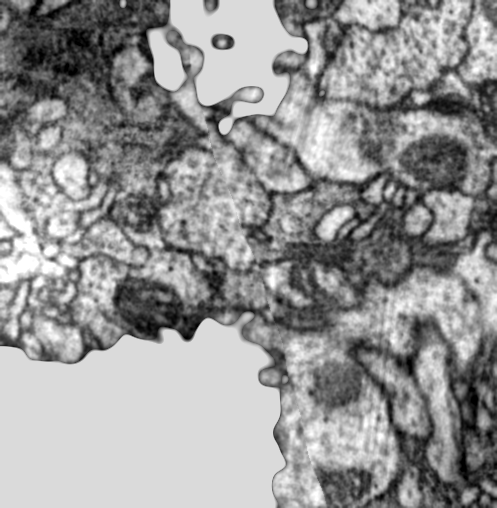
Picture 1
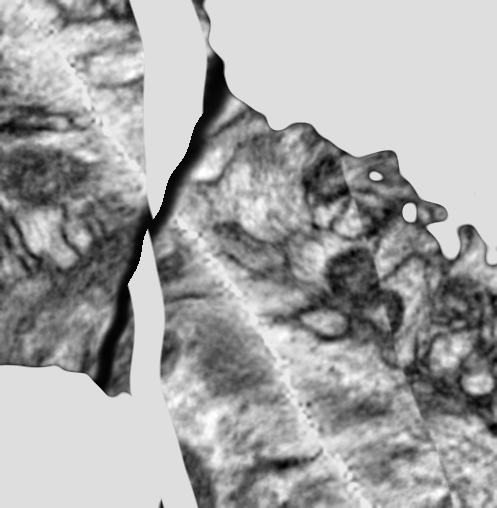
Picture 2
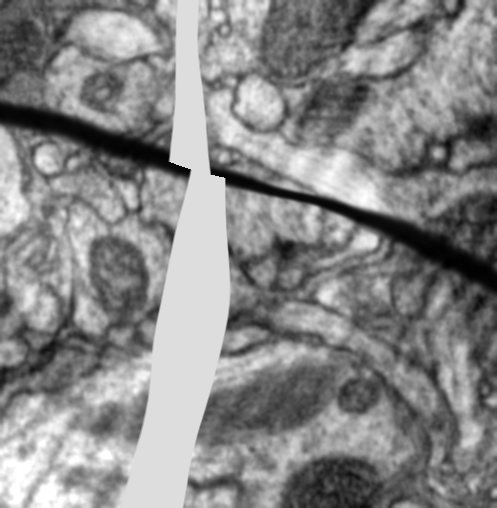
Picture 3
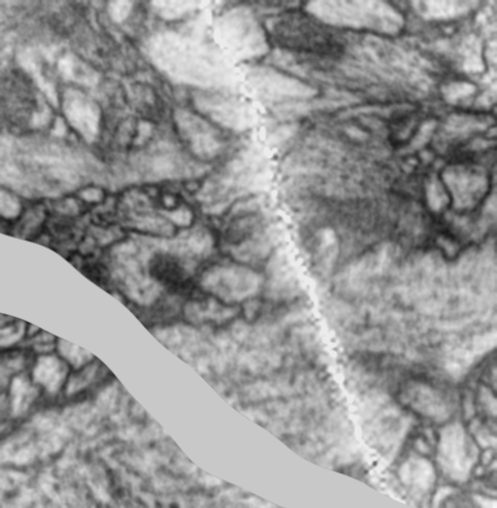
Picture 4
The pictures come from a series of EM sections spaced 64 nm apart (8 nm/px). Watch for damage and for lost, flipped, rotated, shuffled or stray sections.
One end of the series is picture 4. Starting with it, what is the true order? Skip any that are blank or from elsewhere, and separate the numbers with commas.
4, 1, 2, 3

